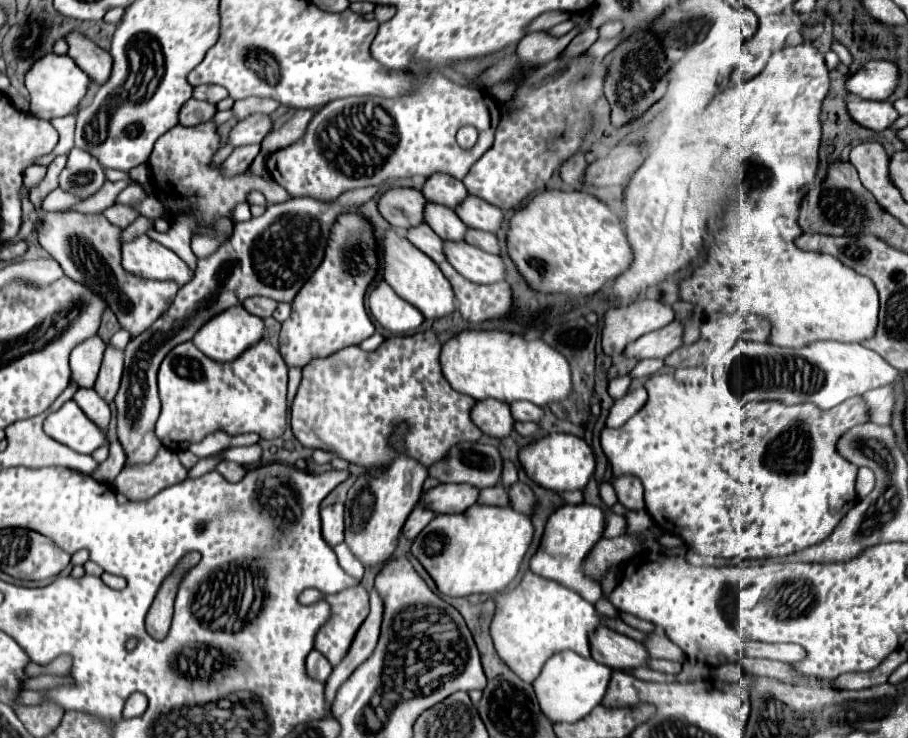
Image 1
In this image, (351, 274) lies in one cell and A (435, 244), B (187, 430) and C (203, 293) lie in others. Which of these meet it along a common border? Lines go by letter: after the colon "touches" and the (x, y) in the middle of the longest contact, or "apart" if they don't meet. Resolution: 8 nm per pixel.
A: apart
B: touches (283, 359)
C: touches (324, 251)

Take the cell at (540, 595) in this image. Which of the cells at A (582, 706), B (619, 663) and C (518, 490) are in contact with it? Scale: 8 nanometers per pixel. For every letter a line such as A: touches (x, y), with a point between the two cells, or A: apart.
A: touches (556, 653)
B: touches (590, 639)
C: apart

